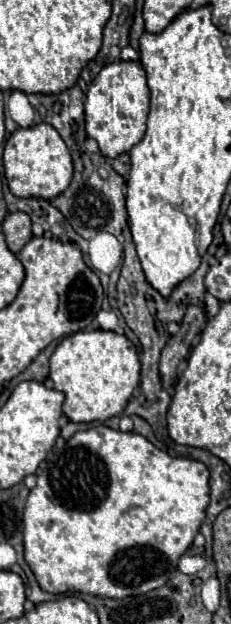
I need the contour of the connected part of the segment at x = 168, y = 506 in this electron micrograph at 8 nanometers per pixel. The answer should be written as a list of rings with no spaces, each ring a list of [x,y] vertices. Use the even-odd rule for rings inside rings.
[[[98,424],[88,430],[76,432],[68,442],[64,454],[56,460],[50,462],[46,460],[40,470],[38,470],[38,484],[30,490],[30,496],[26,500],[26,510],[24,510],[24,556],[28,566],[32,568],[38,584],[42,590],[52,592],[52,594],[74,594],[74,592],[84,592],[84,594],[96,594],[104,598],[126,598],[126,596],[138,596],[144,592],[150,592],[154,588],[160,588],[168,582],[172,572],[178,566],[178,558],[186,552],[186,548],[192,544],[194,536],[200,530],[202,520],[206,518],[206,506],[210,502],[210,472],[208,468],[198,462],[198,460],[188,460],[188,458],[174,458],[154,446],[148,438],[144,438],[138,432],[122,432],[122,430],[112,430],[104,424]]]

